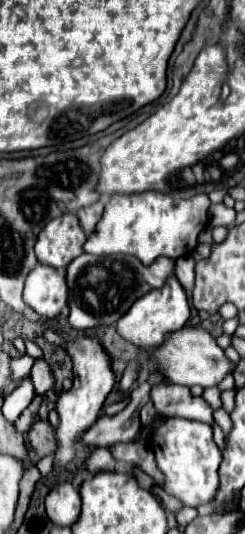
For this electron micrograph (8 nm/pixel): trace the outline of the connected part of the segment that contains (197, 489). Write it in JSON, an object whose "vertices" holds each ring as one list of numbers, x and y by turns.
{"vertices":[[168,417,150,435,150,447,154,451,158,469,166,475,166,491,170,495,178,497,188,507,200,507,202,503,210,503,210,499,214,499,214,491,218,491,218,467,222,463,222,453,218,451,216,443,212,439,212,427,210,425,200,423,200,421,192,421,192,419]]}

